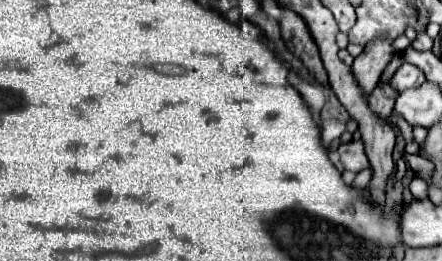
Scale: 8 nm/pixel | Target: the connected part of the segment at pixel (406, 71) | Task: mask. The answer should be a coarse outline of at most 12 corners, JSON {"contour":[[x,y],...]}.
{"contour":[[409,63],[391,77],[395,91],[415,89],[425,83],[423,71]]}

